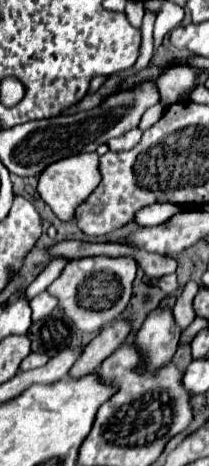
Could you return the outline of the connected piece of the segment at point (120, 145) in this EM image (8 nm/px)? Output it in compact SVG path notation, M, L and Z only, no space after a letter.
M135 127L135 129L131 129L129 133L125 133L125 135L117 137L117 139L111 139L107 145L109 145L111 151L127 151L127 149L131 149L133 145L137 145L139 139L141 139L141 129Z

